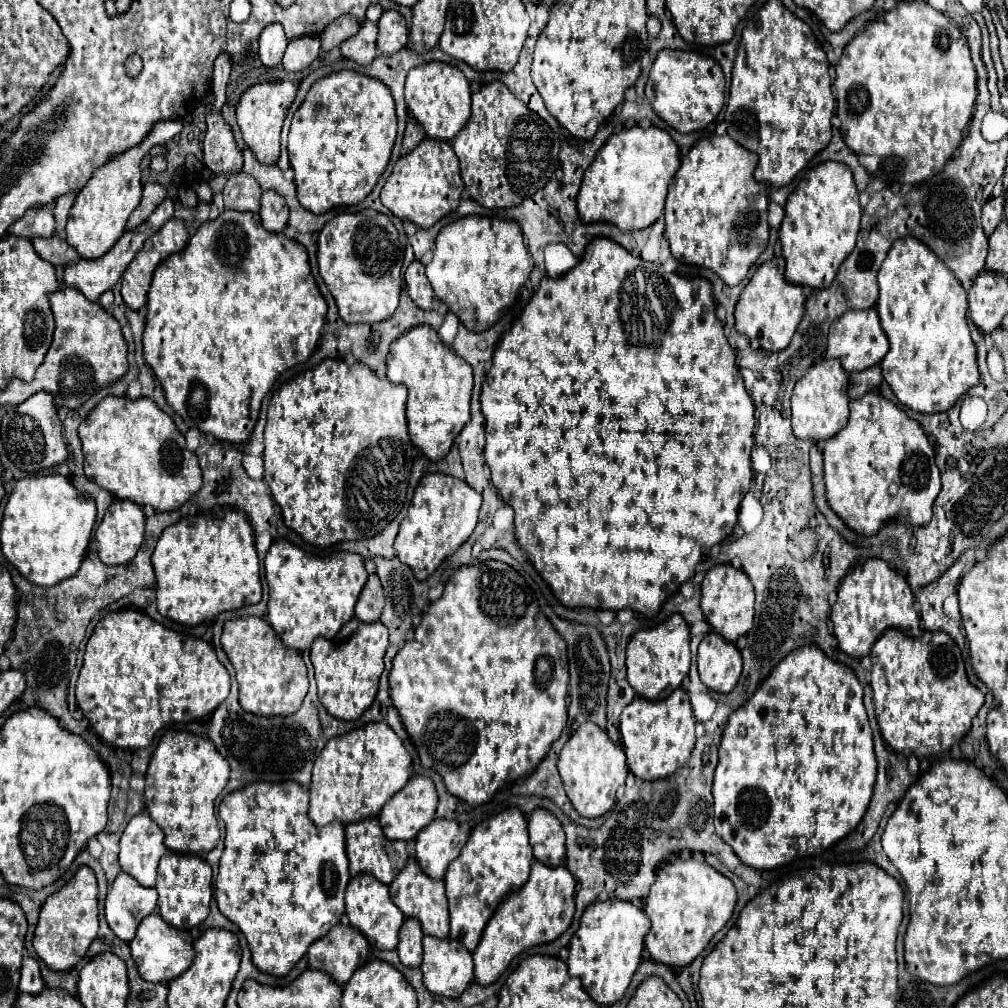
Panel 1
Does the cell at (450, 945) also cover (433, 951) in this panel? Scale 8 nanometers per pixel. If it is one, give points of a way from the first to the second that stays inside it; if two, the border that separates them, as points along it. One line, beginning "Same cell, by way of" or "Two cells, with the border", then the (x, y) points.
Same cell, by way of (441, 950)

